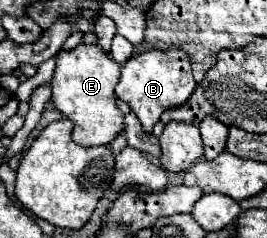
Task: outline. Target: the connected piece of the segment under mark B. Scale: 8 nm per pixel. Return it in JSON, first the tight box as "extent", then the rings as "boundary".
{"extent":[115,47,197,133],"boundary":[[[171,47],[169,51],[151,49],[145,53],[131,55],[127,59],[127,63],[121,67],[121,79],[115,87],[115,93],[139,117],[143,131],[151,133],[151,129],[159,121],[161,113],[169,107],[183,105],[185,99],[189,99],[189,95],[193,93],[195,85],[197,83],[191,75],[191,63],[189,63],[187,51],[183,51],[181,47]]]}

